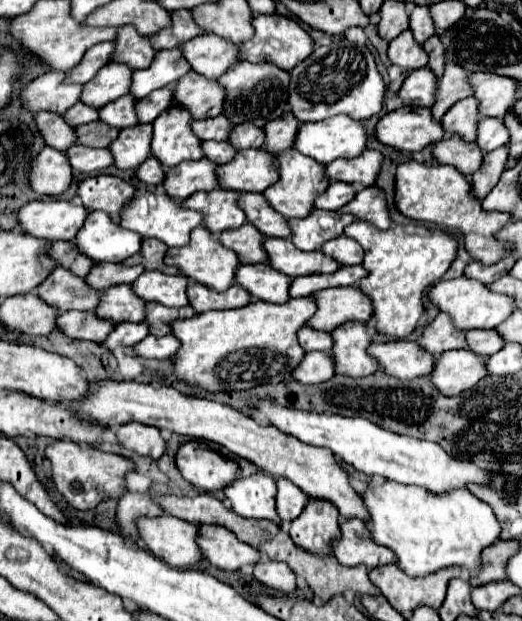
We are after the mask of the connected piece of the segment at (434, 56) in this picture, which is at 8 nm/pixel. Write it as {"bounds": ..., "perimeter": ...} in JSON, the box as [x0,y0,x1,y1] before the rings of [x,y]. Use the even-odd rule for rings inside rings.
{"bounds":[423,31,445,75],"perimeter":[[[437,31],[433,37],[429,37],[423,45],[429,53],[429,67],[435,71],[435,75],[443,75],[445,71],[445,47],[441,43],[441,31]]]}

